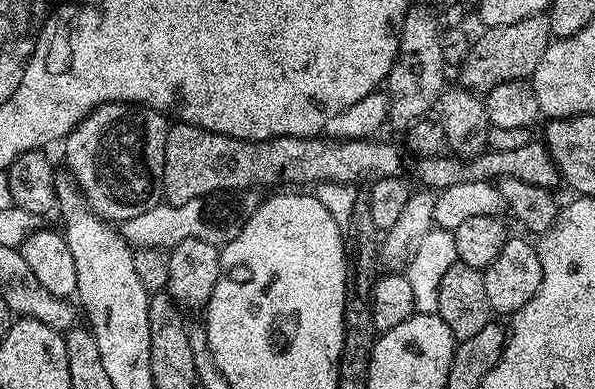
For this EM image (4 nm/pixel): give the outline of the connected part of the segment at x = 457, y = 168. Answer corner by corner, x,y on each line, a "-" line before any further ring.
530,140
527,144
523,144
523,148
514,148
508,152
489,150
483,154
474,154
468,160
461,156
434,156
421,158
418,163
417,174
421,177
420,185
434,192
440,192
464,182
488,182
507,176
515,176
515,180
535,184
544,190
553,190
561,182
561,173
557,171
549,150
541,140

